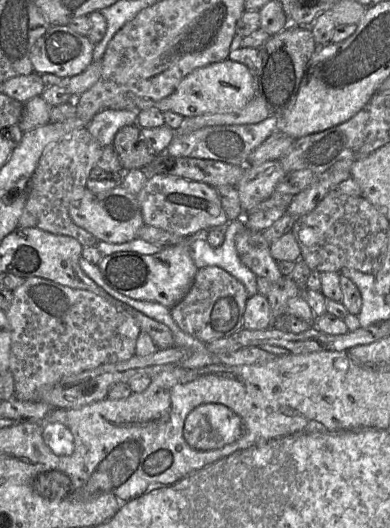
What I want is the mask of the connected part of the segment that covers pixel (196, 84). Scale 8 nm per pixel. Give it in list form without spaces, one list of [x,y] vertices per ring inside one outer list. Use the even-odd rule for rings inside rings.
[[[226,59],[194,70],[183,78],[175,92],[167,98],[159,101],[130,98],[135,101],[135,107],[129,110],[141,112],[156,108],[162,112],[172,111],[183,117],[195,117],[236,111],[245,107],[255,96],[255,74],[244,64]]]

